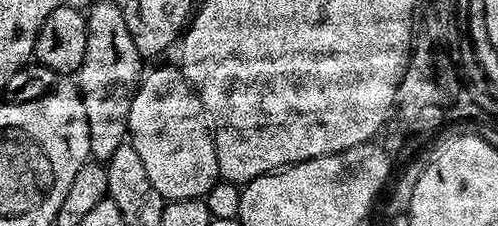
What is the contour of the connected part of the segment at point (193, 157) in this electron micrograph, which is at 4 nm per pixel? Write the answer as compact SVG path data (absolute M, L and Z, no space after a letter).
M180 67L153 68L144 73L137 92L131 102L129 115L128 143L138 152L143 167L147 170L147 178L151 178L151 186L159 190L166 202L171 200L199 200L205 197L219 183L221 171L213 145L213 133L210 121L201 107L201 98L187 82Z

